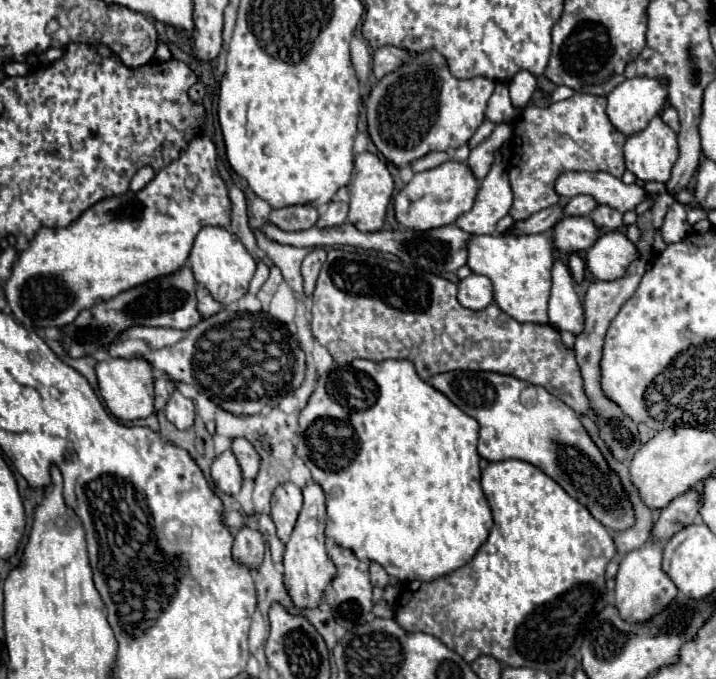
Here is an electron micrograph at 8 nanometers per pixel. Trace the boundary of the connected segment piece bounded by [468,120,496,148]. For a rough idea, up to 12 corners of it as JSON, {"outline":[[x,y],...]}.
{"outline":[[484,120],[476,134],[470,138],[470,148],[476,148],[480,142],[492,134],[494,122]]}

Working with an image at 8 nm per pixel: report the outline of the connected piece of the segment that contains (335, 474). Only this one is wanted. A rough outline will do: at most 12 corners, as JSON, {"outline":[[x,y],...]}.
{"outline":[[408,360],[300,412],[326,536],[404,582],[466,566],[492,512],[478,422]]}

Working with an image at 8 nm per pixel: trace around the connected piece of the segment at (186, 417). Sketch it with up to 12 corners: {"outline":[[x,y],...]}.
{"outline":[[178,390],[170,394],[164,416],[178,428],[194,424],[196,406]]}

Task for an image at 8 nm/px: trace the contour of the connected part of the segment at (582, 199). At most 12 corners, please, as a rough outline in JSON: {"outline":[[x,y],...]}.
{"outline":[[574,196],[566,216],[586,216],[596,208],[592,196]]}

